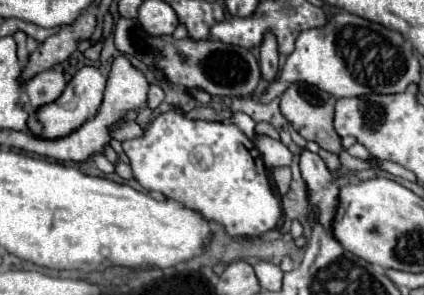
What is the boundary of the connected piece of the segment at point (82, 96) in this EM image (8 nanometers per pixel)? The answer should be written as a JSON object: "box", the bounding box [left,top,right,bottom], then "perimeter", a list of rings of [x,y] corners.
{"box":[29,65,107,139],"perimeter":[[[85,65],[81,67],[71,83],[67,85],[67,89],[63,91],[63,95],[49,103],[49,105],[43,105],[39,107],[37,111],[33,111],[29,115],[29,131],[37,137],[43,137],[43,139],[57,139],[57,137],[65,137],[69,135],[71,131],[75,131],[81,123],[85,123],[87,119],[91,119],[95,115],[95,111],[99,109],[101,105],[101,99],[103,99],[103,91],[105,91],[105,83],[107,83],[107,77],[101,73],[99,67],[93,67],[93,65]]]}

